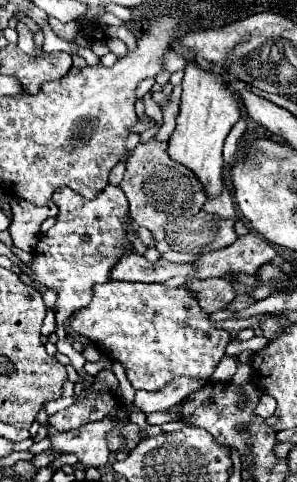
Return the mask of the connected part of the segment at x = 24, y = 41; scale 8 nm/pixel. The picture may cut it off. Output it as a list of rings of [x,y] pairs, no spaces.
[[[17,24],[17,32],[19,32],[19,42],[17,46],[27,52],[27,54],[37,54],[35,50],[35,44],[33,44],[33,34],[29,28],[23,28],[23,24]]]

